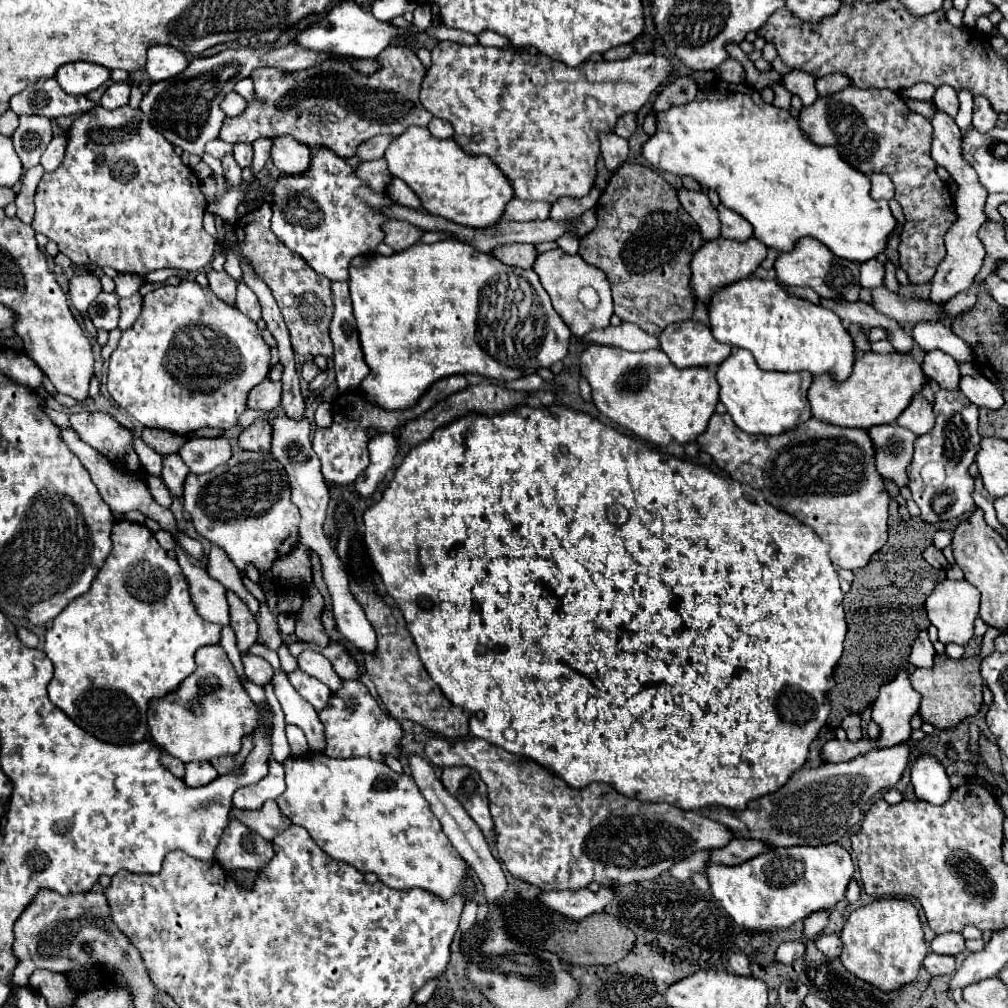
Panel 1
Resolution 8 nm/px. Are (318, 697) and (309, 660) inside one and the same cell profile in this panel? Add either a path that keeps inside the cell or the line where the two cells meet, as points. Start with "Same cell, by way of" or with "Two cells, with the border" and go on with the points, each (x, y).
Two cells, with the border (299, 669), (326, 684), (333, 693)

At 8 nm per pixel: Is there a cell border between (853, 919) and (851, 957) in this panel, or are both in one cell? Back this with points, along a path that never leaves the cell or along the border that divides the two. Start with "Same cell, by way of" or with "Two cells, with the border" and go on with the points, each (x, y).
Same cell, by way of (856, 954)

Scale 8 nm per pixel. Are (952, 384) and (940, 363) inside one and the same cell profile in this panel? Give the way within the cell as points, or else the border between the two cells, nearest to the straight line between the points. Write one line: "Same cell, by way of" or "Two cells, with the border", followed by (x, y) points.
Same cell, by way of (944, 374)

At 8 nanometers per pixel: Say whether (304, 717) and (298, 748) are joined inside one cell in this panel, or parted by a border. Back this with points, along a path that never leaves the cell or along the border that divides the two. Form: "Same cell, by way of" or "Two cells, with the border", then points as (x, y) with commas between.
Two cells, with the border (287, 723), (298, 725), (304, 731), (309, 746), (309, 752)

